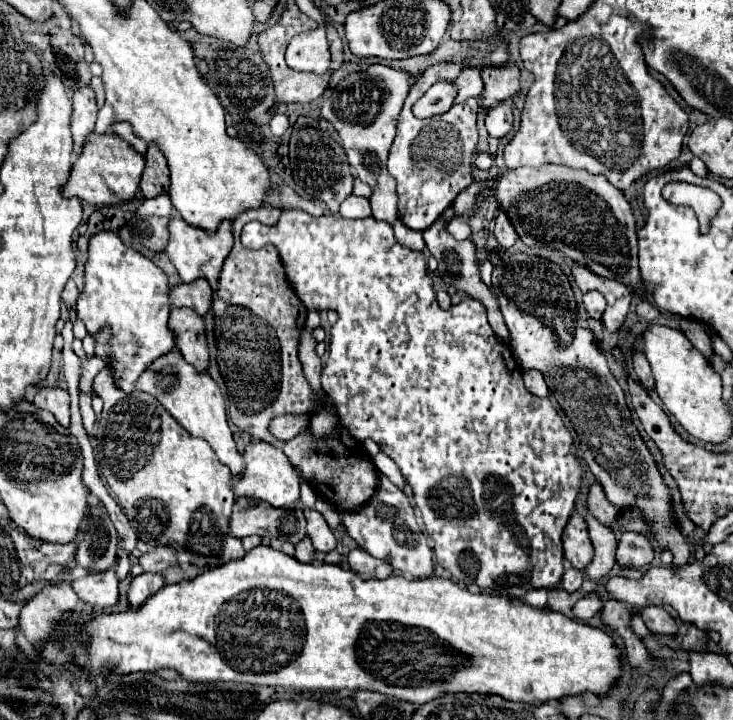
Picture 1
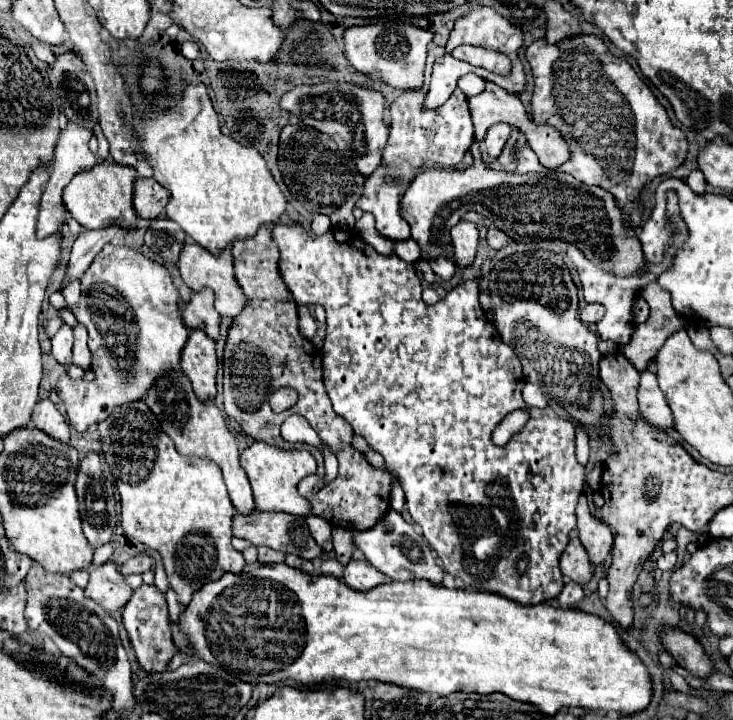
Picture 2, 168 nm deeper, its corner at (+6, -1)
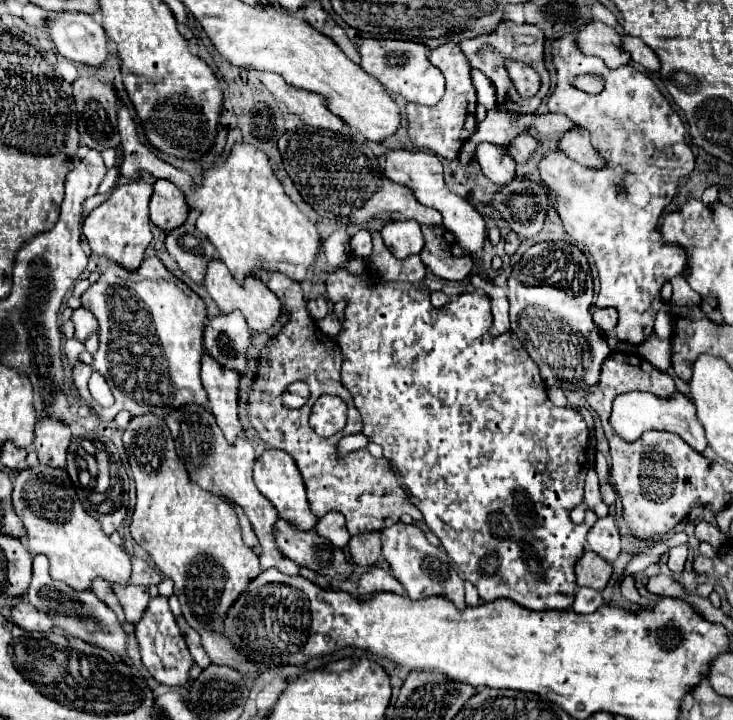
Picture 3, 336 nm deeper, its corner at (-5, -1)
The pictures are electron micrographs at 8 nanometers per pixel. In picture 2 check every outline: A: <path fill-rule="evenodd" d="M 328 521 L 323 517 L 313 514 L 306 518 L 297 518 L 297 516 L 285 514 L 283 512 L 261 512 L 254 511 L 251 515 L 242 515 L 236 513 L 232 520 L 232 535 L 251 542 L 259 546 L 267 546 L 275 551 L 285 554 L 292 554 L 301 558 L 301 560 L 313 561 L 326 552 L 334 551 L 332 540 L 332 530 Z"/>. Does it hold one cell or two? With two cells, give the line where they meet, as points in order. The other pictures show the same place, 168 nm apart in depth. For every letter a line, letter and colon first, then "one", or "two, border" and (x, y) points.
A: two, border (306, 518), (306, 525), (310, 535), (324, 551)

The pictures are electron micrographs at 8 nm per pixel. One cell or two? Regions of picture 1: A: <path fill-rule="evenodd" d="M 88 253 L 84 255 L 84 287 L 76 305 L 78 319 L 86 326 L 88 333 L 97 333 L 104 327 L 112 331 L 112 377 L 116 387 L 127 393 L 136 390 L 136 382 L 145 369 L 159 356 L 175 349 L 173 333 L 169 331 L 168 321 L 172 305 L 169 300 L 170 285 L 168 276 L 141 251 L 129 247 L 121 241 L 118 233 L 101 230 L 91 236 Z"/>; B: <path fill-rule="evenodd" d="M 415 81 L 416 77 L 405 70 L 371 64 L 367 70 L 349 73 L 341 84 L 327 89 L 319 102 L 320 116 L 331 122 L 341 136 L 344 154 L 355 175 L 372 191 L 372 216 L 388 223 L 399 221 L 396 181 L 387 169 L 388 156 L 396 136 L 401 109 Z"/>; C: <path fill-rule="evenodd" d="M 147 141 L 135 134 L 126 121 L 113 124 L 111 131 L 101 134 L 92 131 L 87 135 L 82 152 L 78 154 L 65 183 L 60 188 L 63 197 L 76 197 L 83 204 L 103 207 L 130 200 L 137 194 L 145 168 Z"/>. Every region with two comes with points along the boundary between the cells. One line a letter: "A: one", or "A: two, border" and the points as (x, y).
A: one
B: one
C: two, border (111, 131), (120, 135), (135, 149), (144, 154)

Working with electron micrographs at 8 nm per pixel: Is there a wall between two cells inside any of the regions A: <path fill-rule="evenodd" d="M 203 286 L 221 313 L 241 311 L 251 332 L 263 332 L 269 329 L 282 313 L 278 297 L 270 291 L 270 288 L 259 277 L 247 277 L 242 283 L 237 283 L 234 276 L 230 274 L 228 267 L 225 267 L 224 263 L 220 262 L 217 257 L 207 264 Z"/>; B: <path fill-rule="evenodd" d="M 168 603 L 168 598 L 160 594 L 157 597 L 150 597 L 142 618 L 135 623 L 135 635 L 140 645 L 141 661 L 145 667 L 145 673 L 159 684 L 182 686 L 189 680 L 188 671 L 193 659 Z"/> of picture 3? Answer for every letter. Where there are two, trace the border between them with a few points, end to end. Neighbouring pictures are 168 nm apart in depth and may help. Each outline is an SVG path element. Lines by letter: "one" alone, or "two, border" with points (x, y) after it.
A: one
B: one

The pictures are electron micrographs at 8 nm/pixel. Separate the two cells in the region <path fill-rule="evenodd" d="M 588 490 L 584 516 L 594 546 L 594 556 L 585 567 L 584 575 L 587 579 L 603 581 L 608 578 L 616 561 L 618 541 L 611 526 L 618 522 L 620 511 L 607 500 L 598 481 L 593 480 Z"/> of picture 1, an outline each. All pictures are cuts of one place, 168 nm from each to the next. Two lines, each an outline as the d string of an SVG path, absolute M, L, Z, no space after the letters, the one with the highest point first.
M593 480L589 484L588 490L587 510L591 512L592 517L602 522L604 526L611 527L617 523L620 511L607 500L603 487L599 485L599 482Z
M591 512L585 513L589 538L594 546L594 556L584 569L585 578L603 581L608 578L616 561L618 541L611 527L592 517Z

